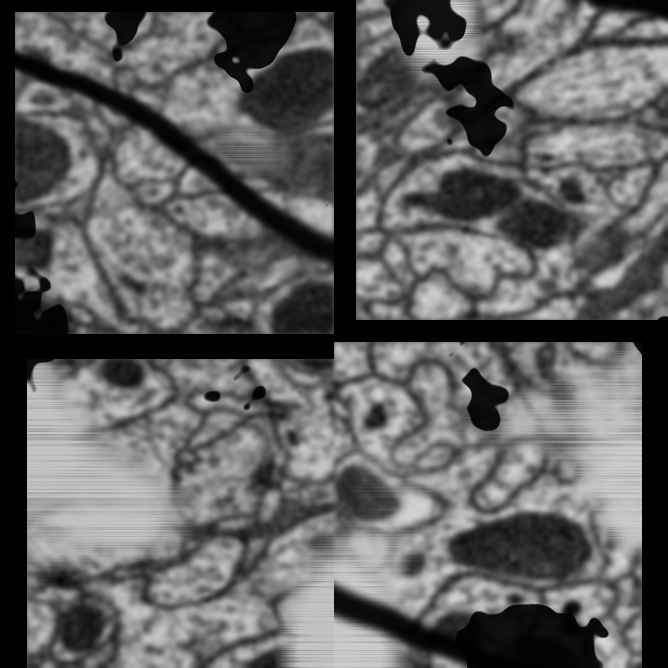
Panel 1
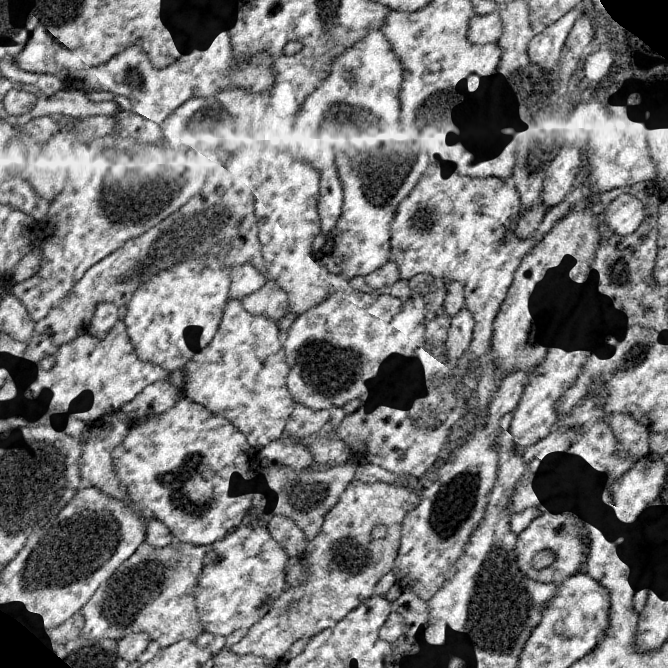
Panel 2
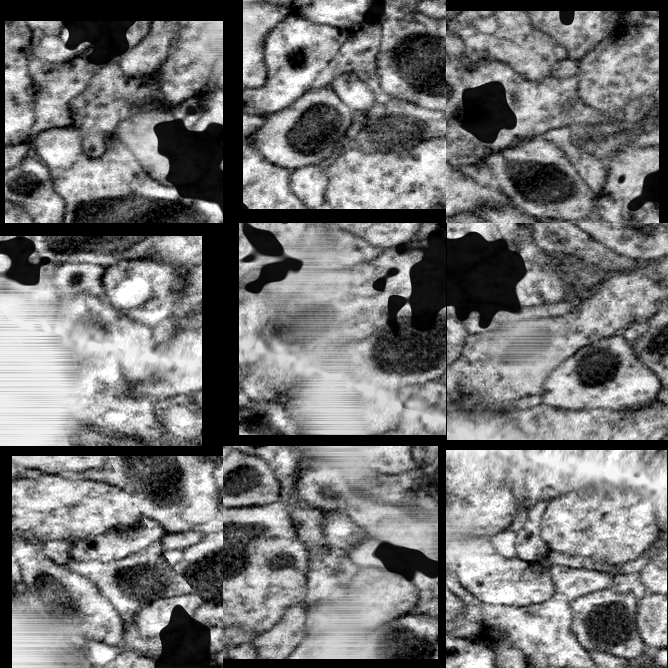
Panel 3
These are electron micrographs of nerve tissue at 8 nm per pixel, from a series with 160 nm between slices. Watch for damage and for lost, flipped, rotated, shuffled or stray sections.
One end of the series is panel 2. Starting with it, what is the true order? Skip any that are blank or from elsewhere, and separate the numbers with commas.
2, 1, 3

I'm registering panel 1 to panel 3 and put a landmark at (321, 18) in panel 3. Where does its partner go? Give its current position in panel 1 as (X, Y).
(353, 375)

